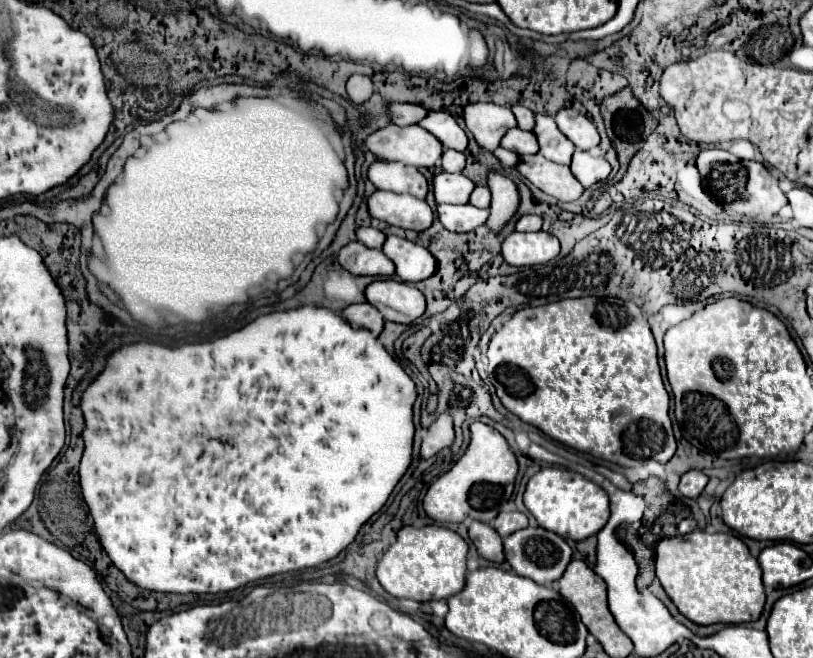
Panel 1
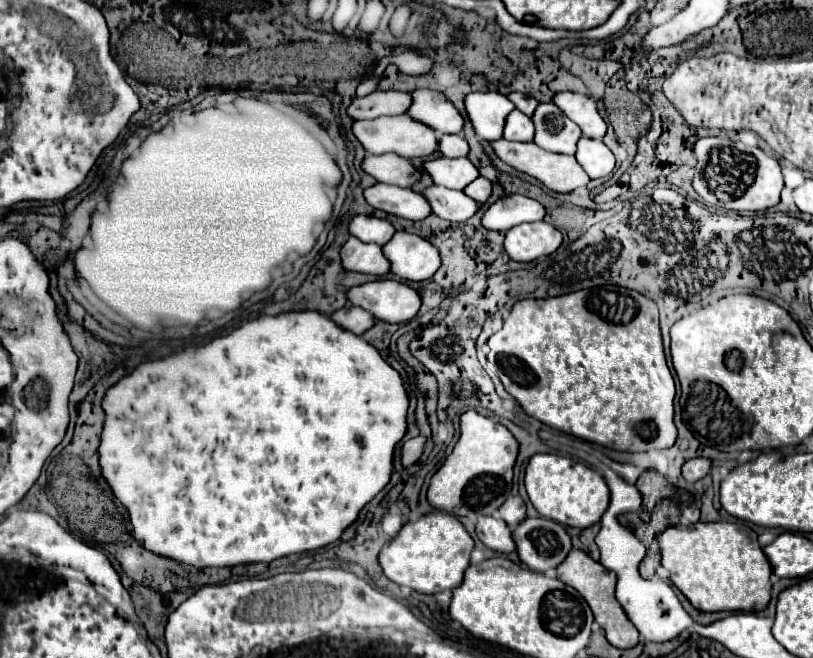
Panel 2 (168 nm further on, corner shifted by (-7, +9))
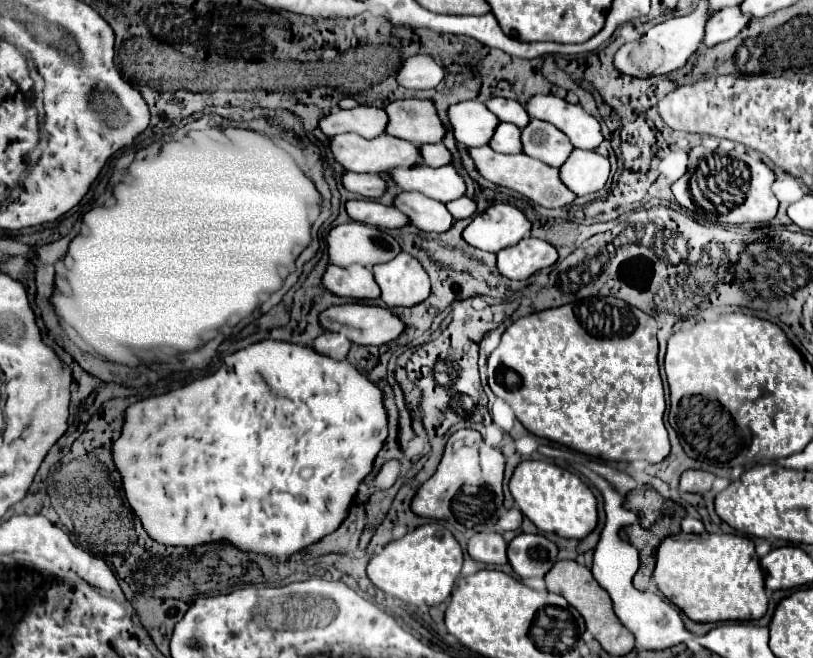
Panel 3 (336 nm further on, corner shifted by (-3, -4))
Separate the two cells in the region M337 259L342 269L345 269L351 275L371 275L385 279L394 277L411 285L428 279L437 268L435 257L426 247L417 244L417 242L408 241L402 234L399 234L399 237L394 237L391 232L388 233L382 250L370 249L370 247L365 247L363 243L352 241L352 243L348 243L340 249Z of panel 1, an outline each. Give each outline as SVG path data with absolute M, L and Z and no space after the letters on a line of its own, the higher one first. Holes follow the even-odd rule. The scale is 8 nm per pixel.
M388 233L382 251L395 265L393 277L408 284L415 284L428 279L435 273L435 257L417 242L408 241L402 234L394 237Z
M352 241L340 249L338 263L351 275L372 277L393 277L395 265L380 249L370 249L363 243Z

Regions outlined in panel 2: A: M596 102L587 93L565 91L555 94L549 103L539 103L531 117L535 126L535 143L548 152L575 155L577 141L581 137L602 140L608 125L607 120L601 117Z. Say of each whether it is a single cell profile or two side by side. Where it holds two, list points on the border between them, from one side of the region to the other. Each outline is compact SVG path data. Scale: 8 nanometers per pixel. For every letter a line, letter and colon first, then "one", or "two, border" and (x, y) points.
A: two, border (552, 100), (578, 127), (582, 136)

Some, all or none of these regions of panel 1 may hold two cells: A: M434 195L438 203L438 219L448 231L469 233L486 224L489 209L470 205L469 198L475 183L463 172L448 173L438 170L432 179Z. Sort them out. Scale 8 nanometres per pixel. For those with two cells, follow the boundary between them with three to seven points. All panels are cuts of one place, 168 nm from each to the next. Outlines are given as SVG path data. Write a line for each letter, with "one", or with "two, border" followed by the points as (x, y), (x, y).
A: two, border (468, 202), (441, 202), (438, 204)

